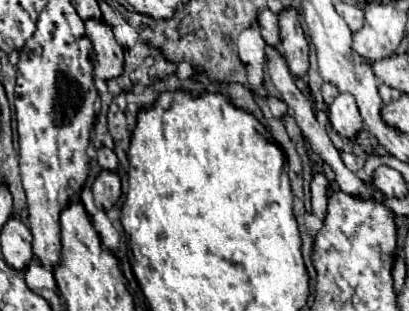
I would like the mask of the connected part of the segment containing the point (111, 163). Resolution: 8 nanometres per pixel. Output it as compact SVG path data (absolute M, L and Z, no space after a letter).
M102 146L102 148L98 150L98 164L100 164L102 168L106 168L106 170L116 170L116 168L118 168L118 158L116 158L114 150L108 148L108 146Z

